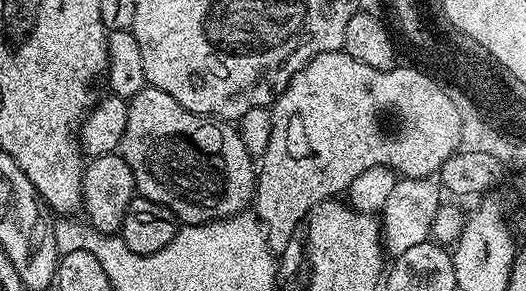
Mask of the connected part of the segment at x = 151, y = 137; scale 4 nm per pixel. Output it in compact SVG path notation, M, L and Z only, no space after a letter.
M143 88L136 97L130 98L127 106L127 119L125 121L125 135L121 139L118 152L123 154L125 163L129 163L129 171L133 171L135 191L138 196L149 199L153 203L161 203L161 207L169 207L173 215L178 217L183 225L203 225L206 221L217 221L225 217L232 217L235 213L244 212L252 204L257 184L257 165L249 151L245 151L245 143L241 143L238 128L227 123L220 123L214 117L203 117L200 113L189 111L173 99L173 95L165 95L165 91Z

